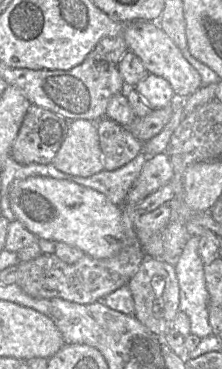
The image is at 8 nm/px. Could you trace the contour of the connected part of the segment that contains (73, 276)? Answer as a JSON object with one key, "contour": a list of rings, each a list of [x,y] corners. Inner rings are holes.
{"contour":[[[169,184],[147,195],[134,206],[122,205],[122,224],[126,234],[126,245],[110,258],[96,259],[84,254],[77,262],[68,264],[53,254],[41,254],[38,257],[18,262],[16,284],[31,297],[38,299],[61,298],[79,304],[91,304],[102,301],[108,294],[127,285],[137,272],[145,258],[135,231],[134,223],[143,214],[149,213],[159,206],[169,203],[174,197],[174,191]]]}

